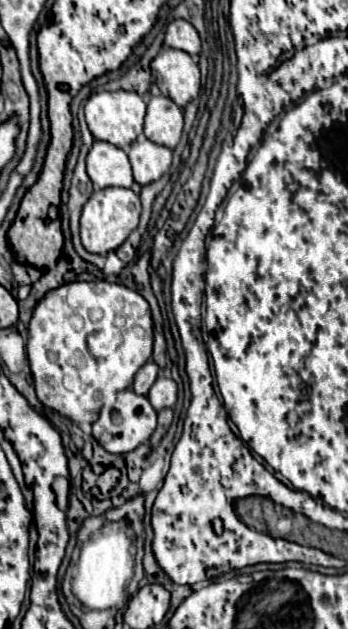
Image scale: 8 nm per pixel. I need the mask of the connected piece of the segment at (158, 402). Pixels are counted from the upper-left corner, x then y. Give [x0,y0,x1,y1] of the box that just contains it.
[149,377,177,411]

